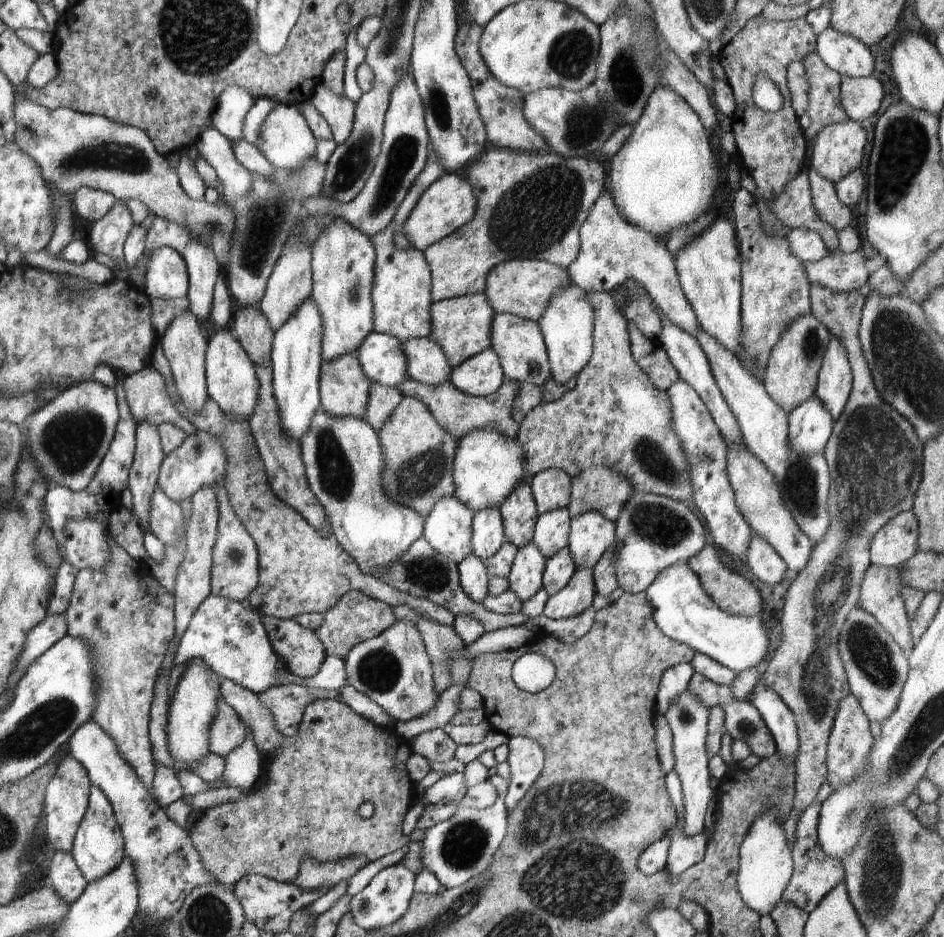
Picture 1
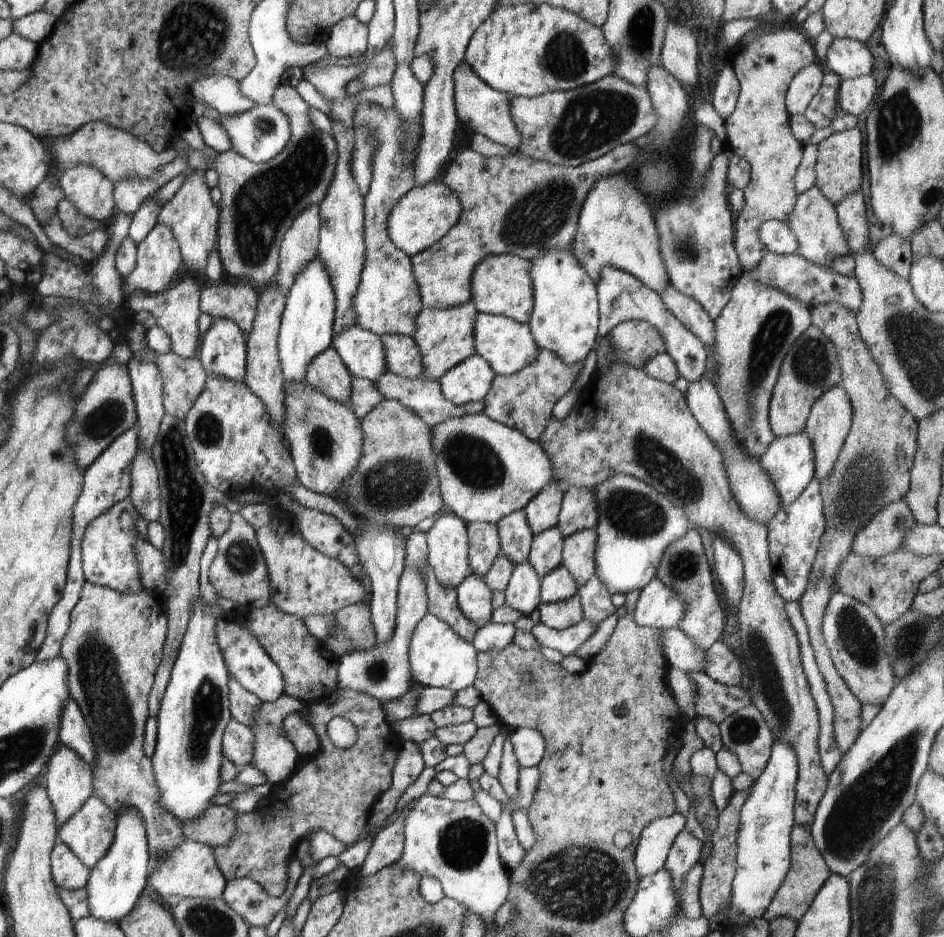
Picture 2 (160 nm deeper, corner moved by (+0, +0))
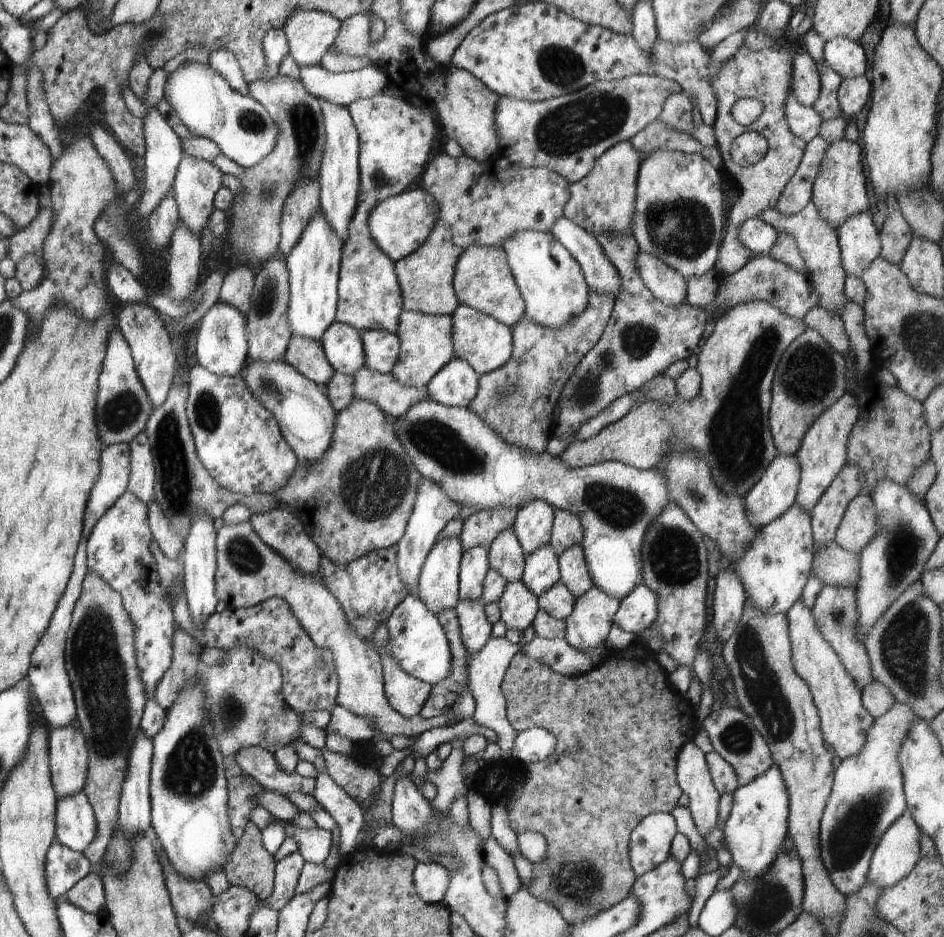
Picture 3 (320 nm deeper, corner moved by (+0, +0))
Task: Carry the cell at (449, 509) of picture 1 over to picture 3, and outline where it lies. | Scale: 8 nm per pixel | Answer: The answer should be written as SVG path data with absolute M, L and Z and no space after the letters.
M460 537L437 540L436 544L430 549L421 568L417 596L433 615L438 616L445 610L455 610L455 606L460 601L459 572L463 555L461 544L462 539Z

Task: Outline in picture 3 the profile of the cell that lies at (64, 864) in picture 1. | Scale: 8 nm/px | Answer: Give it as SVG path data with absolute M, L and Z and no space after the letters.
M57 840L48 847L44 868L47 891L54 901L65 895L79 880L94 872L90 861L81 852L70 850Z

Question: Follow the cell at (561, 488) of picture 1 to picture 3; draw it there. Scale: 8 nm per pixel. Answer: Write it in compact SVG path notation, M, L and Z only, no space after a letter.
M542 499L522 507L512 526L525 556L549 544L556 509Z

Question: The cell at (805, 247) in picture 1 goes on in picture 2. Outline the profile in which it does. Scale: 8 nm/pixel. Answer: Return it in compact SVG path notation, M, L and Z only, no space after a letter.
M762 221L758 227L758 238L770 253L777 255L797 254L799 244L796 237L783 222Z

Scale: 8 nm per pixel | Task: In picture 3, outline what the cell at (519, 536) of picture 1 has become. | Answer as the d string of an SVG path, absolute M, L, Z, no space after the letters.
M513 528L503 530L488 551L489 565L508 583L520 581L525 554L514 534Z

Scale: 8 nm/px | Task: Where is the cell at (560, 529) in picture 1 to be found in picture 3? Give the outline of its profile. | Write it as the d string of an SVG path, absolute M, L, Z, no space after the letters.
M550 544L525 557L520 581L537 597L561 582L558 555Z

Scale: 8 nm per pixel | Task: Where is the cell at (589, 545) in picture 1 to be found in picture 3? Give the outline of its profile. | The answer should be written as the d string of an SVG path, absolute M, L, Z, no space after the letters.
M580 545L567 548L558 556L561 583L576 597L584 596L595 586Z

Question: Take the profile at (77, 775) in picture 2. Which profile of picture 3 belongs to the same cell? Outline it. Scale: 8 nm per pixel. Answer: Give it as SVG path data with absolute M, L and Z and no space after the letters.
M78 720L52 728L47 741L51 781L57 796L64 798L82 791L89 767L89 754Z

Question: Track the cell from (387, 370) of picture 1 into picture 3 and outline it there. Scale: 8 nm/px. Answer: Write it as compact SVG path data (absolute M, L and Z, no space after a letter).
M335 320L324 331L320 344L328 364L335 372L353 375L364 368L364 351L358 329Z

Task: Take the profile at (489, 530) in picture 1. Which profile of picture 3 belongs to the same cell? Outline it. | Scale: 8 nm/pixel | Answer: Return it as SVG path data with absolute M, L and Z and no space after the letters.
M474 547L464 551L459 572L460 601L478 601L483 593L483 582L489 565L488 549Z

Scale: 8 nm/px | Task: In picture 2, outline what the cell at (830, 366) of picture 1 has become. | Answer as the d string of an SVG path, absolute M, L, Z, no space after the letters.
M842 384L827 390L810 409L803 432L809 438L814 451L815 469L813 479L816 479L819 484L830 478L832 474L846 437L850 432L852 417L851 400Z

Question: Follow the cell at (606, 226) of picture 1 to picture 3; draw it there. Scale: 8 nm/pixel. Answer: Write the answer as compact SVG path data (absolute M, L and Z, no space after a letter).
M621 140L602 153L588 175L569 186L570 196L563 206L563 214L592 236L608 233L630 235L634 214L636 181L640 166L639 152L631 140Z

